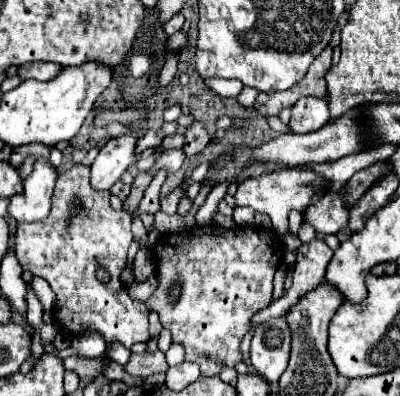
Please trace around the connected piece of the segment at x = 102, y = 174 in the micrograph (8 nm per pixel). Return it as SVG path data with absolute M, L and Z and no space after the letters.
M133 135L109 139L91 165L91 185L95 189L111 189L113 183L119 181L129 165L137 159L135 145L137 139Z

